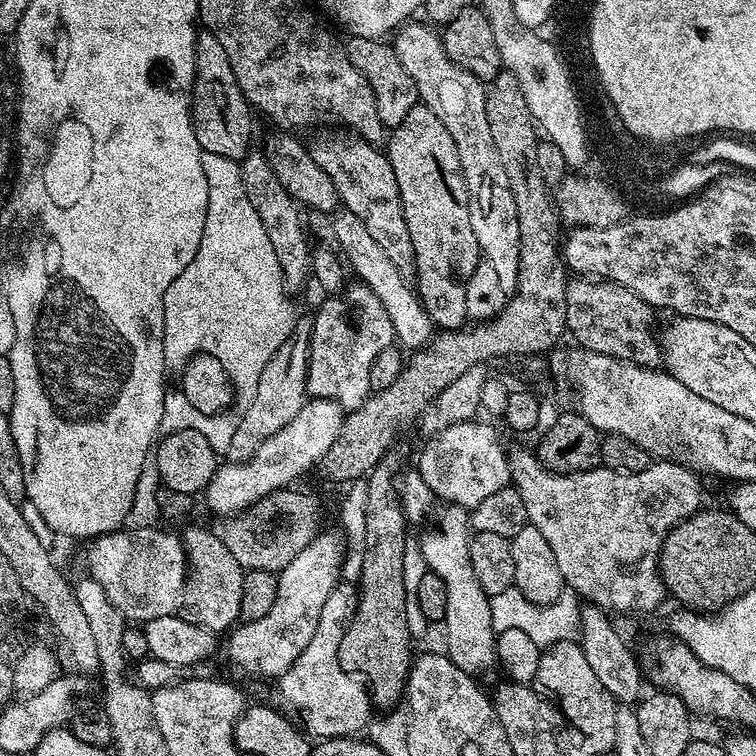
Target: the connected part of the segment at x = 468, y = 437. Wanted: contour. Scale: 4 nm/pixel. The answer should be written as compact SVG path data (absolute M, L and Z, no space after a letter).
M475 419L450 426L431 437L420 454L420 477L441 501L449 505L471 510L478 502L498 494L498 490L512 483L512 471L508 465L508 452L500 445L496 432L488 424L476 424Z

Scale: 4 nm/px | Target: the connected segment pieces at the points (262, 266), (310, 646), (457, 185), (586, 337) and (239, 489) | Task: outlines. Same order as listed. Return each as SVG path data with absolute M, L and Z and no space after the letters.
M202 151L202 170L206 170L208 183L208 209L202 242L198 254L194 254L194 262L190 262L190 266L170 282L170 290L166 290L164 320L170 320L172 326L172 320L178 320L176 316L180 314L188 314L188 308L192 306L198 310L216 310L224 316L230 314L234 330L246 330L246 376L238 378L239 386L238 382L232 382L232 386L248 396L256 389L254 382L262 378L266 362L274 358L282 342L292 335L298 313L288 301L284 275L274 254L274 246L270 246L270 238L266 238L262 218L258 218L254 206L250 206L240 164L222 158L222 154Z
M347 582L336 585L336 589L326 598L322 614L318 618L318 627L314 629L314 638L306 645L306 650L278 678L280 700L285 709L293 708L300 715L299 723L309 737L321 741L337 736L355 737L369 727L374 716L374 705L367 687L353 673L346 671L338 658L338 646L342 646L342 634L348 621L356 612L358 592Z
M417 102L410 114L402 118L400 125L391 129L386 140L386 155L394 170L394 178L398 178L398 194L402 198L406 230L410 230L410 242L414 244L414 286L422 306L437 329L463 328L468 320L466 282L470 282L470 274L474 274L482 255L478 238L470 224L468 187L460 172L460 159L454 146L454 138L450 138L450 130L442 126L442 121L438 119L438 114L434 114L434 110Z
M572 278L566 290L566 322L570 336L577 340L581 349L606 354L610 358L625 360L643 368L656 368L661 363L662 353L657 333L652 333L653 309L638 294L626 290L621 284L612 284L599 278Z
M305 399L302 410L294 417L290 426L284 426L278 434L266 438L262 446L249 460L224 462L219 465L214 478L206 489L208 508L217 517L236 516L254 502L266 498L279 488L289 487L303 472L308 472L316 463L327 457L330 446L339 438L344 429L345 409L333 400Z

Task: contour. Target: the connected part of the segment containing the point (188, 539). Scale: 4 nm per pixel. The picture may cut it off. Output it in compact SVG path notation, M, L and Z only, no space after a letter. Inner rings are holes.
M209 527L186 529L185 532L182 532L182 541L190 565L190 579L184 590L182 616L186 622L193 623L194 626L204 627L215 634L221 634L224 631L227 633L240 620L242 582L246 569L234 559L234 554L230 554L230 550L226 550L226 546L222 546L222 542L218 542L218 538Z

